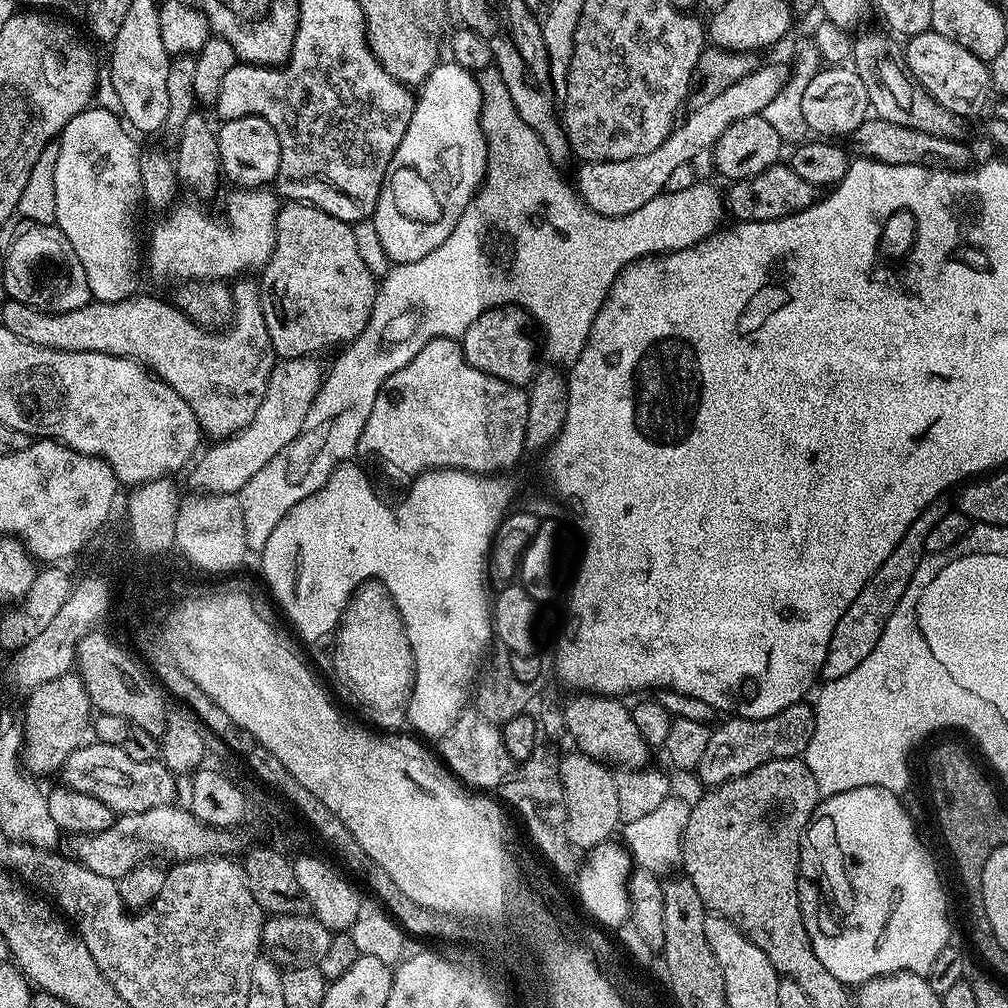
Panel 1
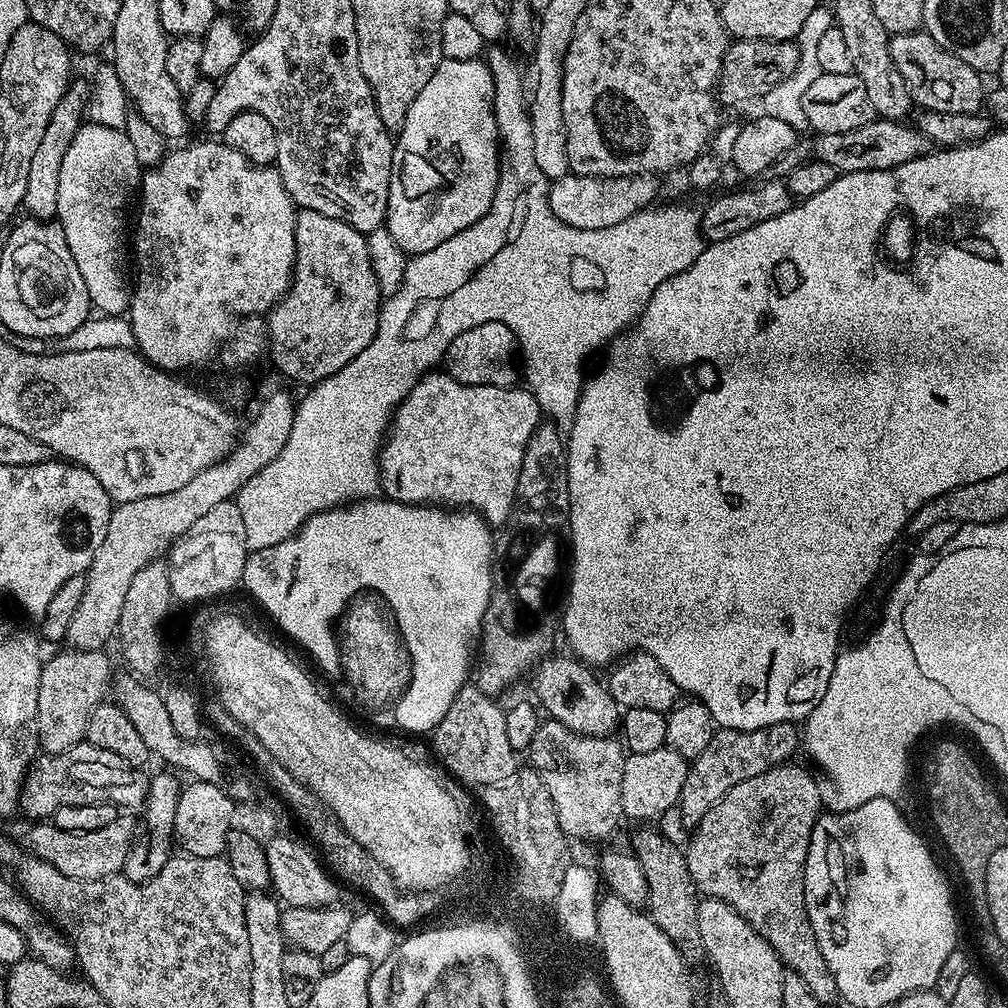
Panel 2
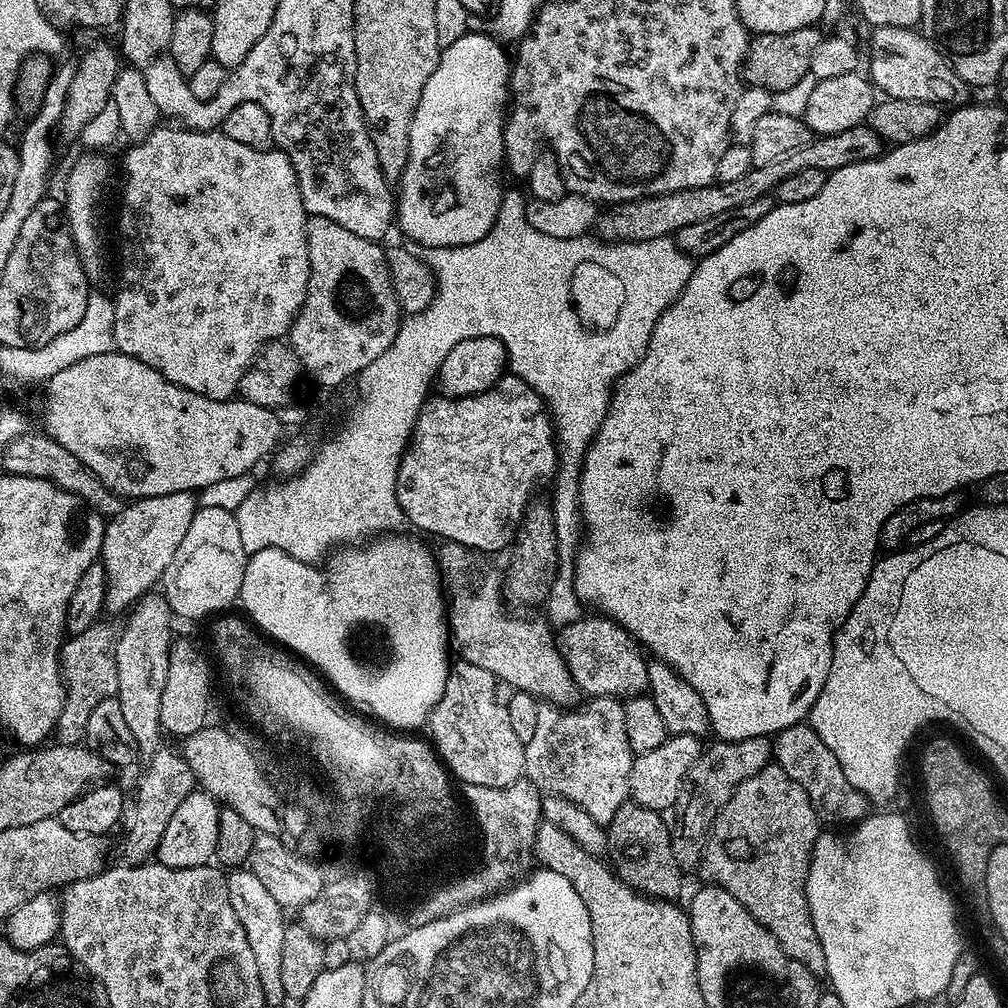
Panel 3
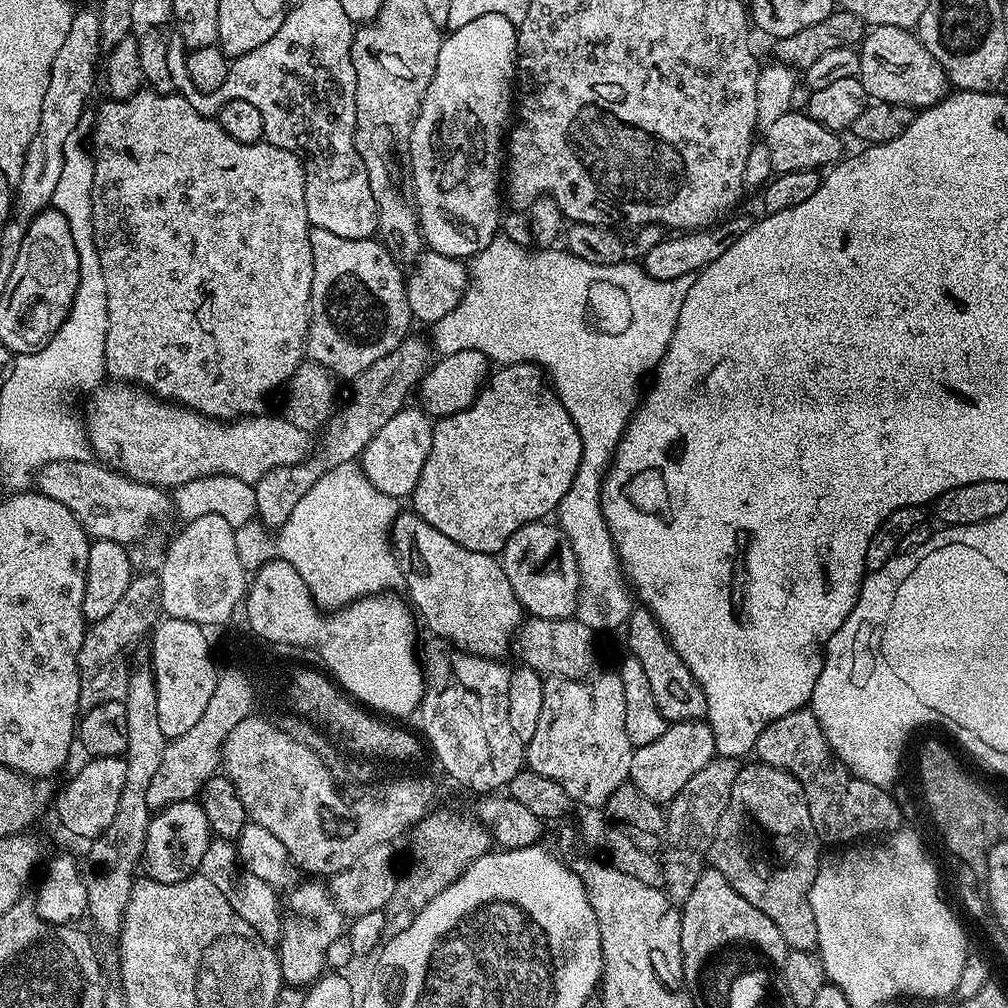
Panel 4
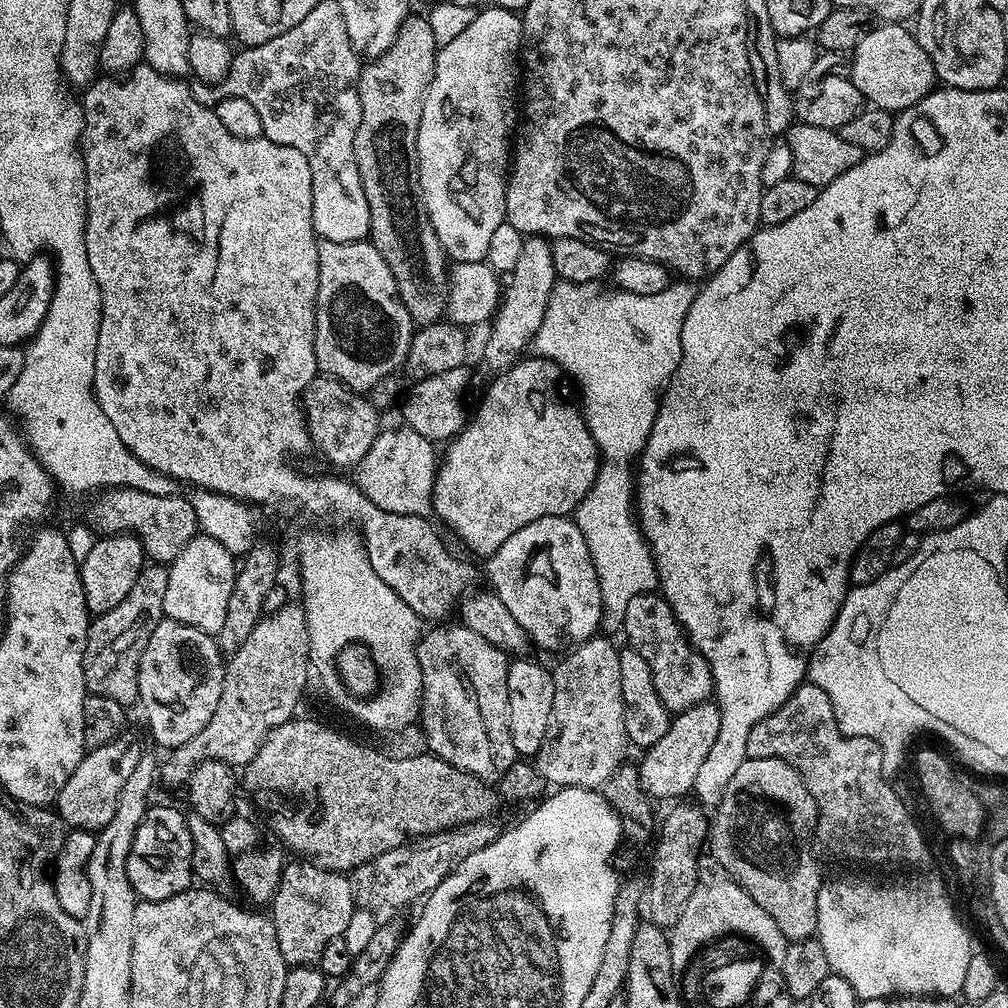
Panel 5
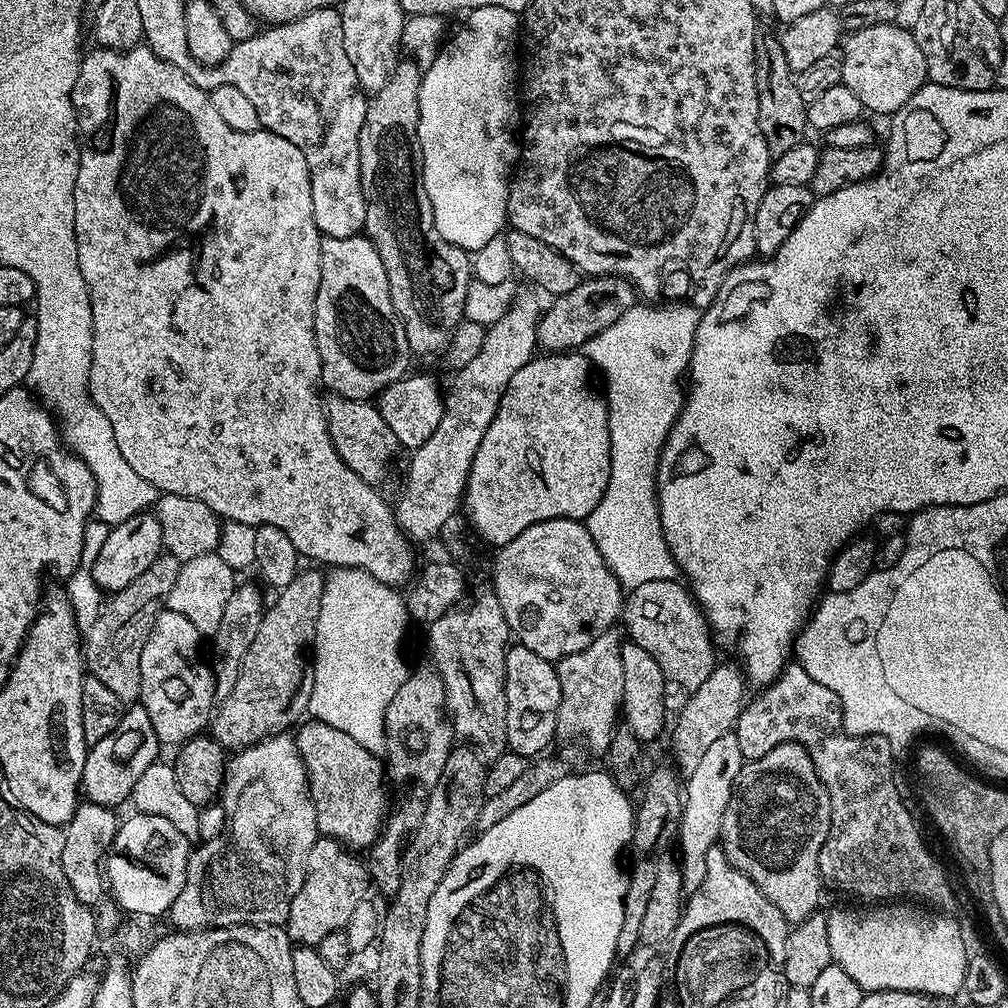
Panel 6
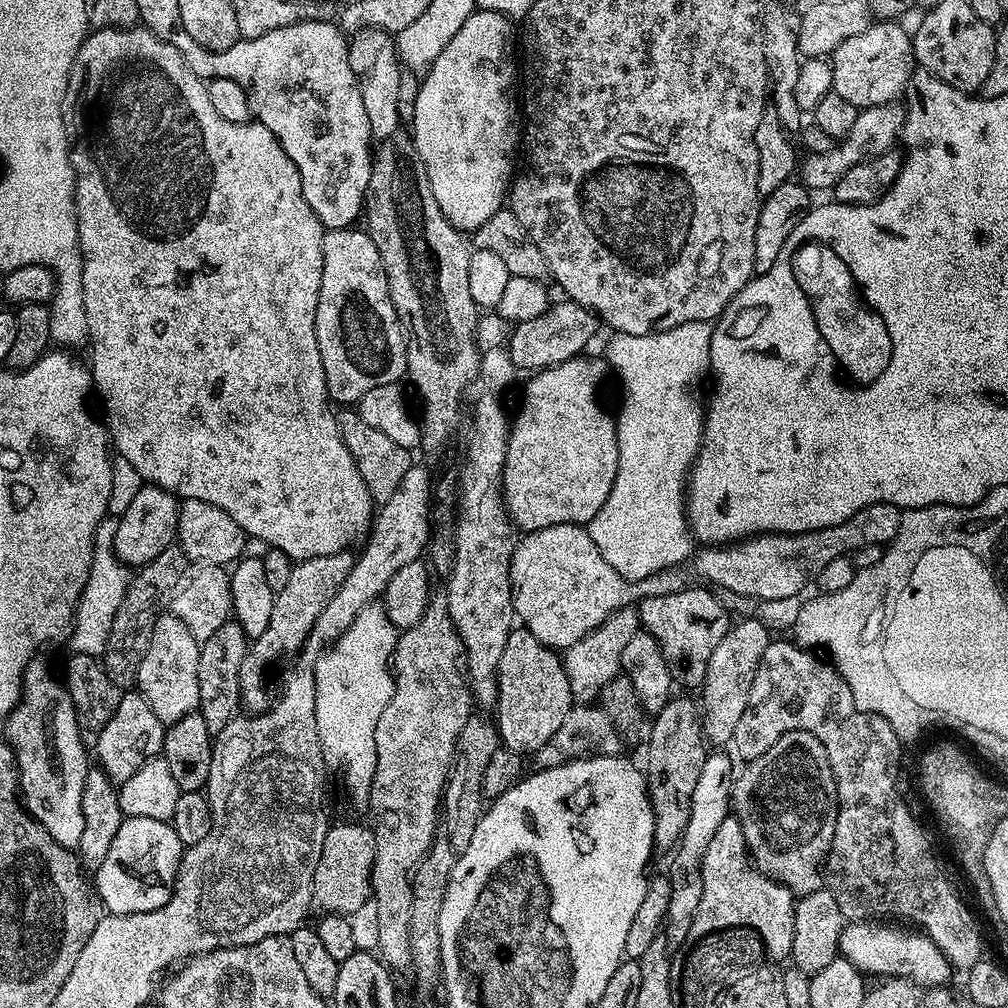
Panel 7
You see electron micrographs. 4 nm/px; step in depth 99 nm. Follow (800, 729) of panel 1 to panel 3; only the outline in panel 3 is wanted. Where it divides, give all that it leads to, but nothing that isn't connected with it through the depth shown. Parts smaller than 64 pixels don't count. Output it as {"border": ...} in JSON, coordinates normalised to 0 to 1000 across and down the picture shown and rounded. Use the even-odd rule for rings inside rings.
{"border":[[[760,730],[735,734],[711,733],[709,737],[703,742],[701,739],[695,745],[692,756],[688,756],[688,760],[683,765],[679,782],[675,785],[675,797],[669,803],[671,817],[669,813],[665,821],[667,842],[676,863],[689,862],[693,858],[694,846],[698,843],[705,819],[710,814],[710,809],[720,800],[720,796],[724,796],[727,784],[768,754],[767,735]]]}

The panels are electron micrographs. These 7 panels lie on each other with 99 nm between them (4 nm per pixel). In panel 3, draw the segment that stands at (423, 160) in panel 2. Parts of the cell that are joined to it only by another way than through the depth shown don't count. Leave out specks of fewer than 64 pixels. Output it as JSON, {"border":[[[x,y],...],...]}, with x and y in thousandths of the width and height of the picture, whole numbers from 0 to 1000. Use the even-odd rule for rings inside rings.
{"border":[[[466,30],[454,42],[437,53],[437,61],[419,89],[411,121],[407,125],[407,149],[401,172],[395,180],[395,201],[391,210],[398,226],[410,243],[423,246],[449,246],[482,232],[494,216],[501,184],[496,184],[496,174],[501,174],[500,121],[506,103],[506,56],[500,53],[501,45],[491,35]]]}

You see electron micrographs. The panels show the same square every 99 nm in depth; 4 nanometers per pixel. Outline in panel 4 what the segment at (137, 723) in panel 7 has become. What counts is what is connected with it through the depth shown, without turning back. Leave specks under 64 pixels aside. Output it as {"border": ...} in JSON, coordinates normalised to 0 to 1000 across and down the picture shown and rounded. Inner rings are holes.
{"border":[[[96,750],[86,755],[71,770],[71,775],[54,790],[54,806],[60,817],[71,829],[80,829],[90,835],[100,829],[117,808],[117,792],[121,792],[121,779],[125,776],[125,754],[117,750]]]}

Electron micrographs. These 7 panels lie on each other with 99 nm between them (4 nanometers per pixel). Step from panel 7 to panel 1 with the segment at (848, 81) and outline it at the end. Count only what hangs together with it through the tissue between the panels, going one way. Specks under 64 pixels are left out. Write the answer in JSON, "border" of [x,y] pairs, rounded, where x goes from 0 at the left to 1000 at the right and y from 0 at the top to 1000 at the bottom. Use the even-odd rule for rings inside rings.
{"border":[[[919,31],[910,36],[900,37],[895,48],[897,60],[907,77],[938,109],[957,117],[968,115],[986,95],[984,73],[981,64],[971,60],[958,46],[942,42],[942,38],[927,31]]]}

